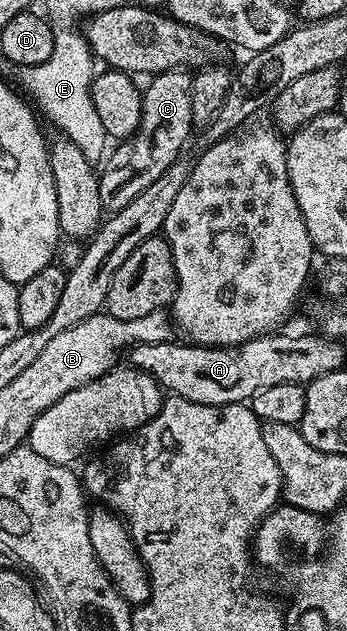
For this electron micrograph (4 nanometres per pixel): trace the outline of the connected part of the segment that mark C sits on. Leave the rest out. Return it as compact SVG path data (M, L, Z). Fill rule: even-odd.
M185 69L169 70L153 75L142 90L142 111L140 128L131 138L119 141L118 146L109 151L105 159L107 170L99 173L100 200L103 211L113 212L124 208L131 200L136 200L148 184L160 180L164 172L178 158L183 157L186 141L190 138L190 129L196 126L192 112L190 95L191 75ZM110 158L110 159L109 159Z

